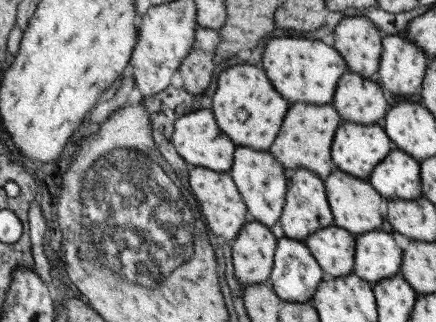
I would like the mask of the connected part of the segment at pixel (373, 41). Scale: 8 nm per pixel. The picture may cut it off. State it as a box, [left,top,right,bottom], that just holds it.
[331,16,382,78]

